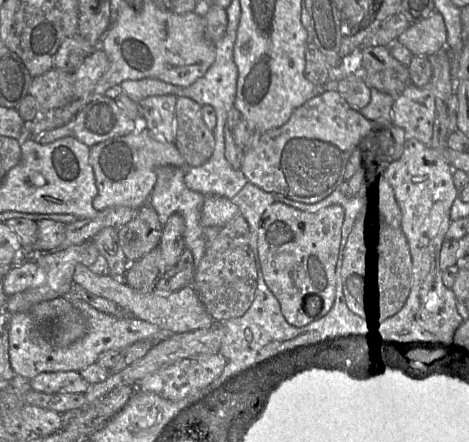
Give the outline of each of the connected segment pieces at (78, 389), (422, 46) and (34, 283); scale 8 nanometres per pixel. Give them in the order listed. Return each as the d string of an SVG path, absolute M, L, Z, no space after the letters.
M76 371L43 372L30 380L31 390L41 393L85 393L90 384Z
M437 10L403 32L396 42L405 46L415 56L429 58L447 47L447 29L443 16Z
M36 260L19 262L14 265L3 279L3 289L7 296L22 292L29 288L39 287L46 281L46 273Z

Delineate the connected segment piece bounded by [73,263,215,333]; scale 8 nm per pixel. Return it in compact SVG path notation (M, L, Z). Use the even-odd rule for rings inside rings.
M80 263L75 267L73 284L84 288L93 295L104 297L116 303L122 309L122 313L133 315L170 333L183 333L208 328L215 322L201 303L192 285L171 293L138 292L129 287L123 279L110 275L96 275Z

